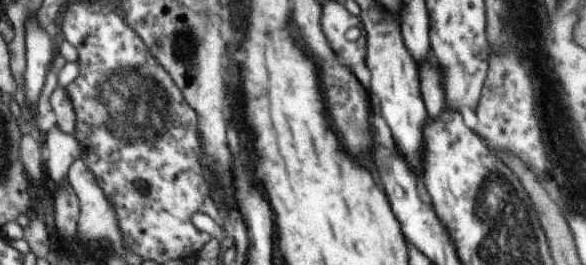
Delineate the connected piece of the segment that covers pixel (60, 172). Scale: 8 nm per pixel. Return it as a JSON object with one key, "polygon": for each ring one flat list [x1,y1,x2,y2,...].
{"polygon":[[54,125,48,132,45,142,47,172,56,188,69,176,69,170,75,160,81,158,83,146,74,134,62,132]]}

